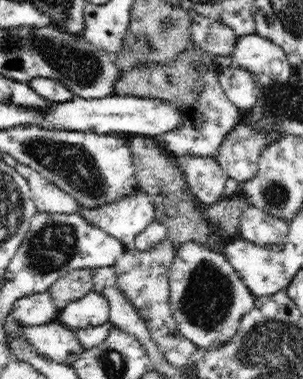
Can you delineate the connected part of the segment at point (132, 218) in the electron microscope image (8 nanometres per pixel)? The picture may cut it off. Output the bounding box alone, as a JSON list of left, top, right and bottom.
[79,189,155,246]

